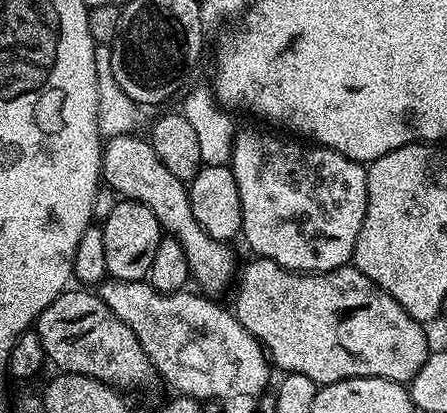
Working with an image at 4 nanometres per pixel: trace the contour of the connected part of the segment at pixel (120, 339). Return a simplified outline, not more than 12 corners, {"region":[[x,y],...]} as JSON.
{"region":[[67,289],[36,330],[57,370],[110,387],[152,376],[101,294]]}

